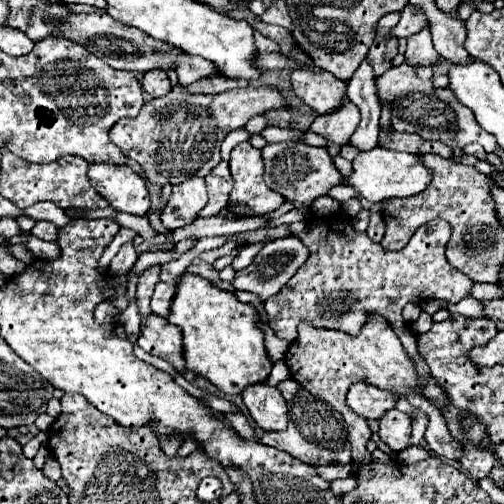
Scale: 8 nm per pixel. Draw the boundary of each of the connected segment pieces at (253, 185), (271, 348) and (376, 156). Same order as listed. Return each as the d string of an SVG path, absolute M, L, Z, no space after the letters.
M248 142L238 144L232 150L230 172L234 178L234 188L230 200L234 204L246 204L256 214L266 214L282 206L282 196L266 188L262 178L264 162L260 150L252 148Z
M261 320L258 321L258 327L265 334L265 346L270 360L273 362L283 360L286 357L290 343L278 338L268 324Z
M376 146L368 152L360 152L358 158L354 158L354 172L352 176L348 176L348 184L354 186L370 202L382 202L386 198L416 196L422 190L426 190L430 180L432 180L432 174L422 164L422 158L418 158L418 154L394 152L382 146Z

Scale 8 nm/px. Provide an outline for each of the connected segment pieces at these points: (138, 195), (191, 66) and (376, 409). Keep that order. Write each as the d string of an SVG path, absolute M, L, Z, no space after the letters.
M90 164L88 178L114 210L136 216L148 214L150 196L146 190L146 182L136 172L132 172L130 166Z
M182 56L176 60L174 68L178 72L180 86L188 86L196 80L218 74L218 72L214 72L214 66L210 66L210 62L206 62L206 58L198 58L198 56Z
M358 382L350 386L346 402L356 414L364 416L366 420L380 420L388 410L396 406L398 398L394 398L394 394L386 394L386 390L374 390L374 386Z

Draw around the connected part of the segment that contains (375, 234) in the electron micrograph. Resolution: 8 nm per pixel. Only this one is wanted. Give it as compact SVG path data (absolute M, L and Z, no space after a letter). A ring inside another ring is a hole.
M372 212L370 216L370 226L368 226L368 236L374 240L374 242L380 242L384 238L384 218L382 214L378 212Z

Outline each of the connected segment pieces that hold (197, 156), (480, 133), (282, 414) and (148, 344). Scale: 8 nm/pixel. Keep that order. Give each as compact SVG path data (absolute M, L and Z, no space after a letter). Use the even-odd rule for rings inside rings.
M240 88L222 94L186 94L172 90L166 98L146 102L138 118L124 118L110 130L110 140L144 168L144 178L156 186L180 184L190 176L206 178L220 164L220 144L236 128L242 128L252 116L284 106L276 88Z
M408 64L390 68L382 76L376 76L374 80L378 88L378 100L386 104L396 104L390 106L392 128L396 132L416 132L426 140L440 140L448 146L458 146L458 148L478 142L484 146L486 152L496 152L498 148L496 138L478 126L472 110L460 104L454 92L450 92L448 88L434 88L430 80L420 80L414 68L410 68Z
M254 384L242 392L242 398L250 416L262 430L266 432L286 430L288 408L278 388L272 388L266 384Z
M156 314L146 318L146 322L142 322L138 346L144 348L146 352L170 362L176 368L176 372L180 372L180 374L186 372L182 330L172 326L166 318L156 316Z

